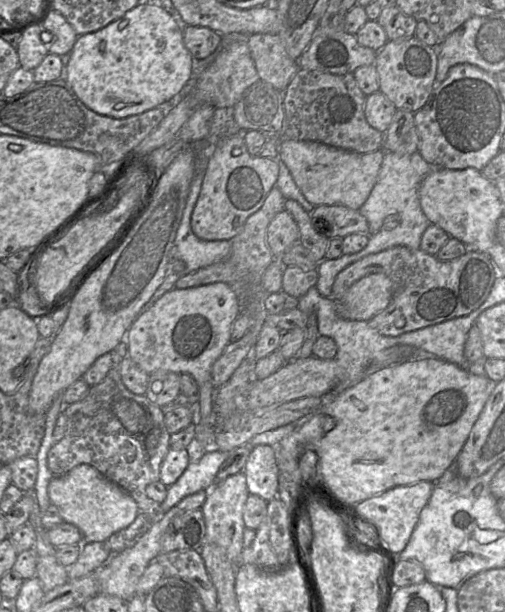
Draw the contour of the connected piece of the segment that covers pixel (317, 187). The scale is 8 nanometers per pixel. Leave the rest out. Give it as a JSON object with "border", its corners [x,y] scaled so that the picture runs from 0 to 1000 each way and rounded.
{"border":[[[560,225],[552,255],[572,276],[602,322],[622,337],[679,335],[711,343],[747,297],[760,245],[709,250],[665,242],[630,230],[590,230]]]}

